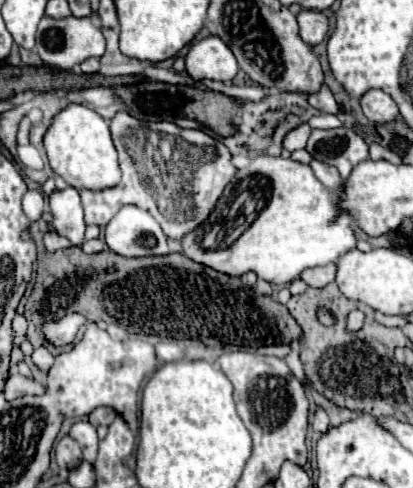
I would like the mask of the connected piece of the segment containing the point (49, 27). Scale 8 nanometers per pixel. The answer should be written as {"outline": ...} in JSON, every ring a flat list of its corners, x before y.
{"outline":[[44,16,36,34,36,52,48,66,54,66,58,70,70,70,74,64,80,64,90,56,100,58,106,52,106,42,100,26,90,16,68,16,66,20,52,20]]}

